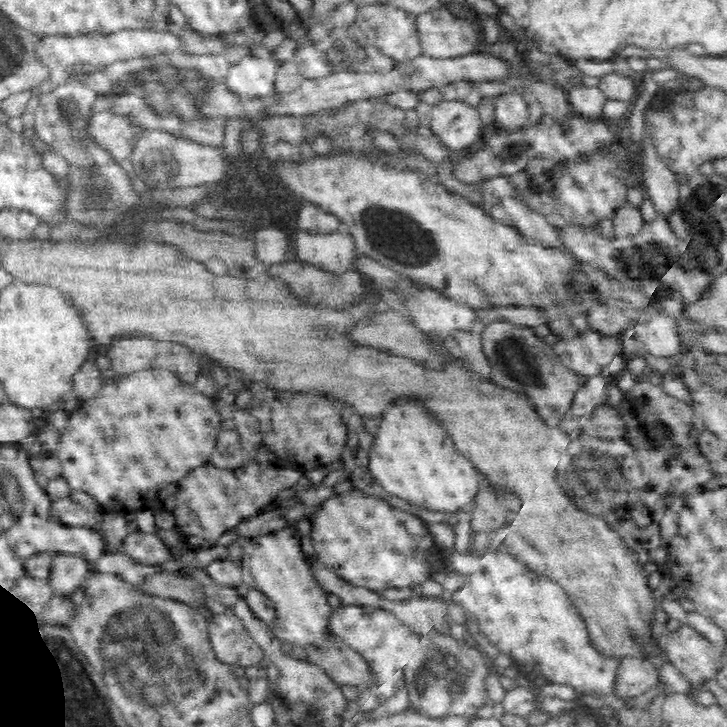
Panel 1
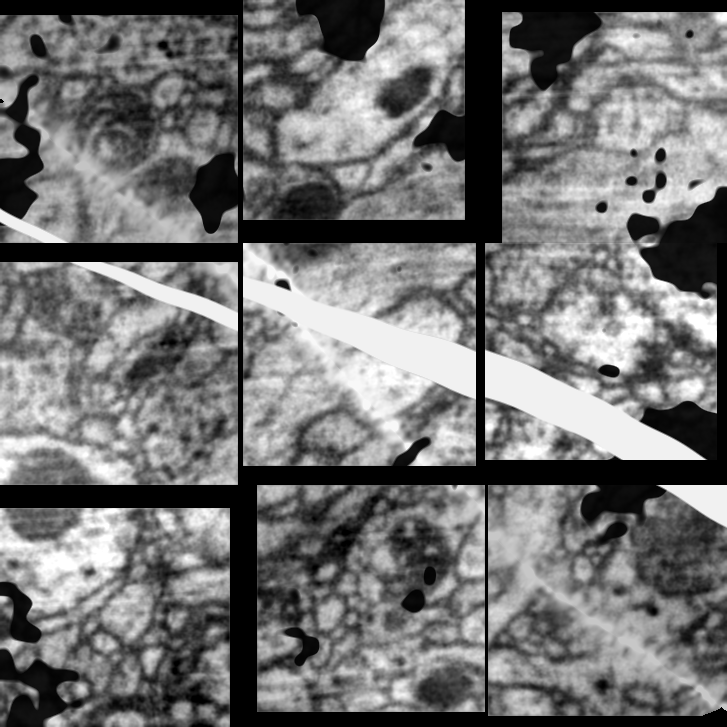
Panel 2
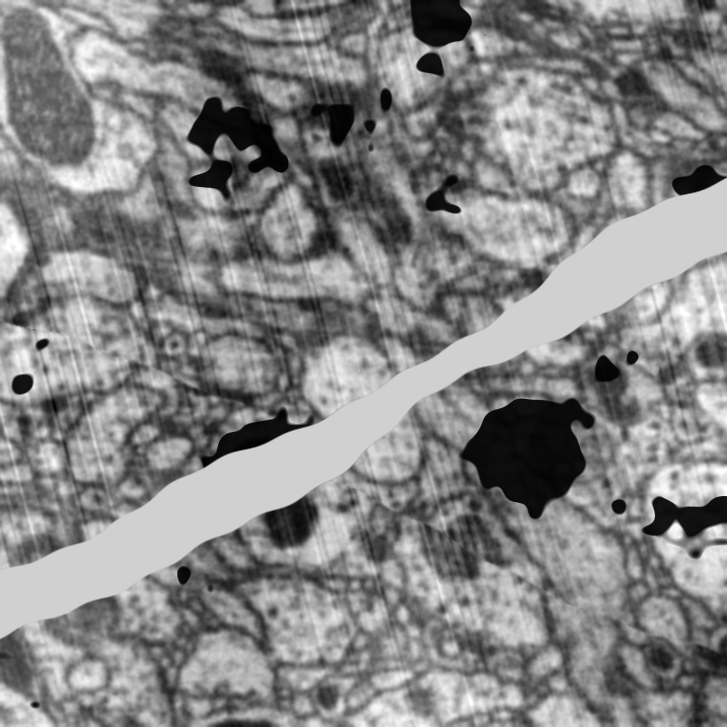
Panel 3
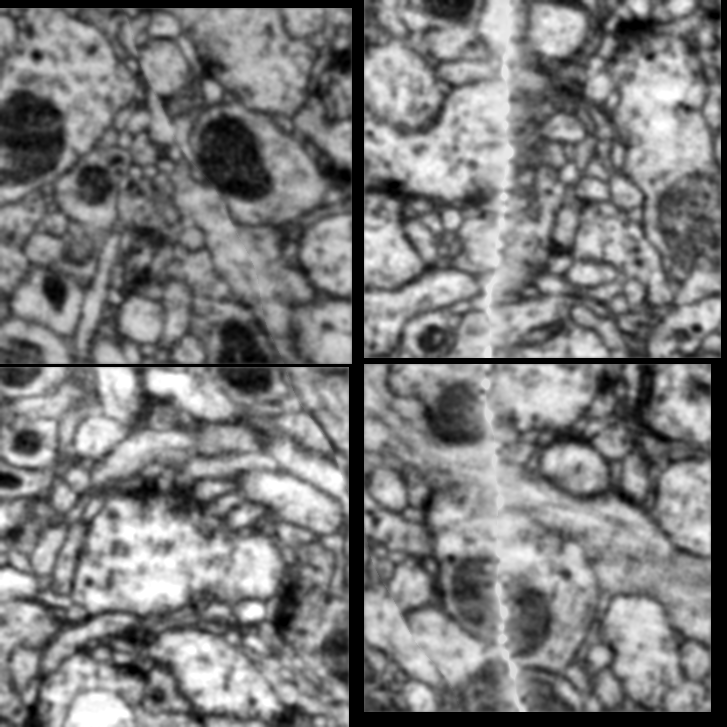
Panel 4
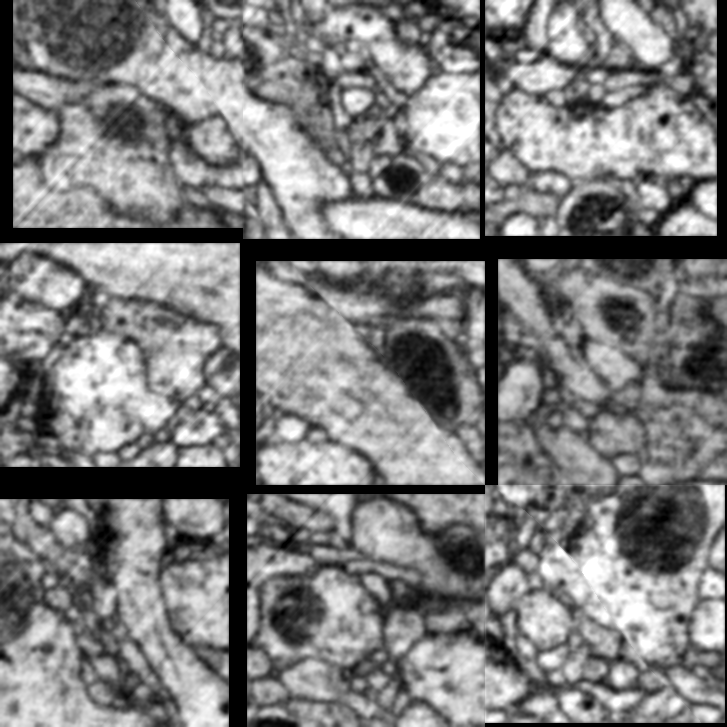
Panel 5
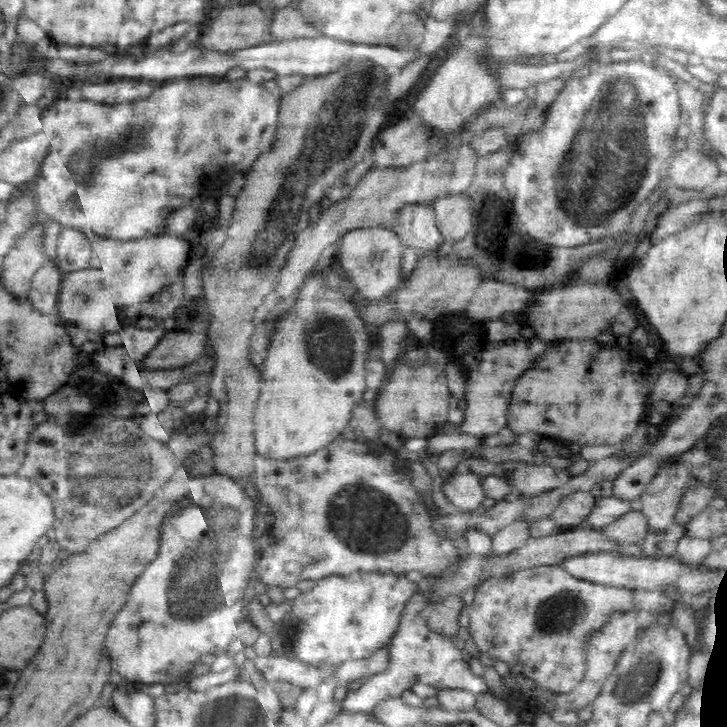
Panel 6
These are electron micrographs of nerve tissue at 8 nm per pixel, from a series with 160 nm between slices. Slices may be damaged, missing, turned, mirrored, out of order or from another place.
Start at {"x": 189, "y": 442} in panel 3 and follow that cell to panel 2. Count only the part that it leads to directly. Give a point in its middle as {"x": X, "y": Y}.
{"x": 536, "y": 502}

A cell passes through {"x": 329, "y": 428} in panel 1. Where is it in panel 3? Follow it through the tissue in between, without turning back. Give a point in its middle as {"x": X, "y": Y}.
{"x": 235, "y": 368}

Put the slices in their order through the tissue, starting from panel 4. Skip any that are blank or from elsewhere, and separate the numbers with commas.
4, 5, 2, 1, 3, 6

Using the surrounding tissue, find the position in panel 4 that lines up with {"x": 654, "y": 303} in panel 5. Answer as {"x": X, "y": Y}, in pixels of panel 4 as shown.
{"x": 0, "y": 377}

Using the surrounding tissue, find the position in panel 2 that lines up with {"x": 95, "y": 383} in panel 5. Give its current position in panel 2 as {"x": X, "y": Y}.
{"x": 596, "y": 311}

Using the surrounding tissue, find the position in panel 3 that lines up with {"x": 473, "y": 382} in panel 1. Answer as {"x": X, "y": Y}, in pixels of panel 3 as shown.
{"x": 418, "y": 339}

